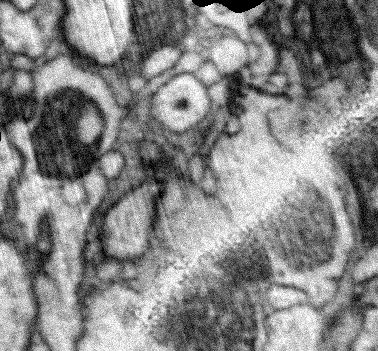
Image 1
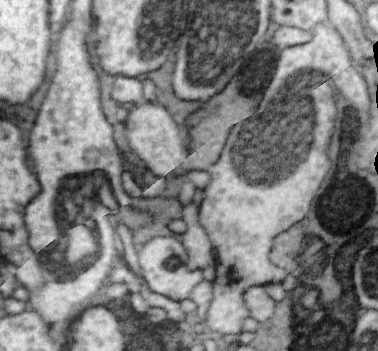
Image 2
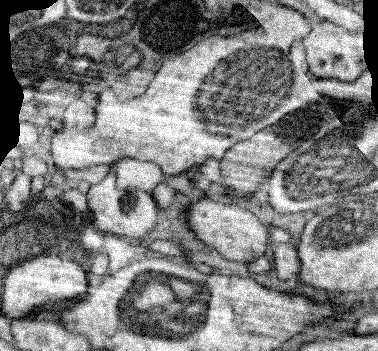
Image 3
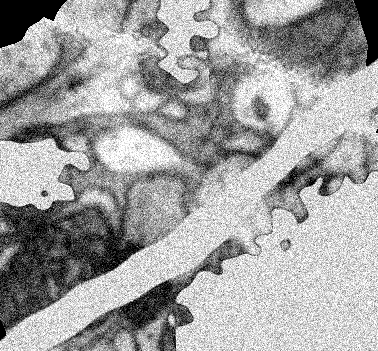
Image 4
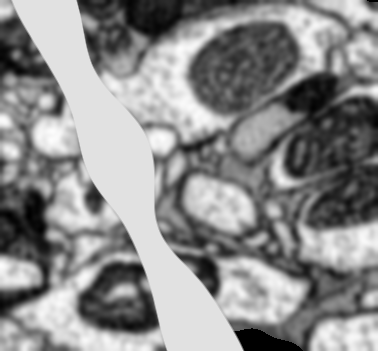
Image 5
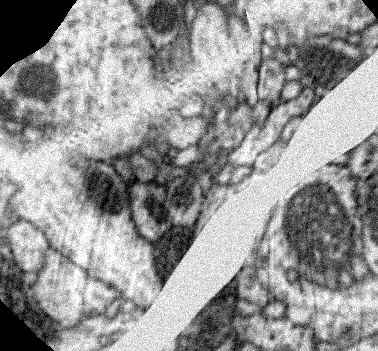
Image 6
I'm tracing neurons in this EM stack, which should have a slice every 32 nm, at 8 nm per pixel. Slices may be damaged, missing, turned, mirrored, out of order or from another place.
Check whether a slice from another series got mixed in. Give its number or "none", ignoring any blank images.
6

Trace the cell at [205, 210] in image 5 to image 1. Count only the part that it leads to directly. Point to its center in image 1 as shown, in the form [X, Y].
[126, 229]

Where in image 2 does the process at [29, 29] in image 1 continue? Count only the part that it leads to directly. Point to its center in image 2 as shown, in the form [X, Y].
[24, 335]

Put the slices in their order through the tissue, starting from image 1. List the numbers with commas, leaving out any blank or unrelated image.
1, 4, 2, 3, 5

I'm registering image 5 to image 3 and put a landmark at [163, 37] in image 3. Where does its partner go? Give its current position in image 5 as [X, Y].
[151, 20]

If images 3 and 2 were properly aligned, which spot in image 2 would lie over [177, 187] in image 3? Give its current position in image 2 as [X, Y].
[182, 212]

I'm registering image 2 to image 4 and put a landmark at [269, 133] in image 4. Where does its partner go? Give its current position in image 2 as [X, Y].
[198, 262]

